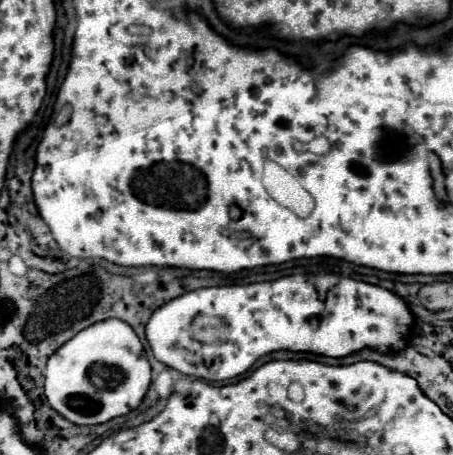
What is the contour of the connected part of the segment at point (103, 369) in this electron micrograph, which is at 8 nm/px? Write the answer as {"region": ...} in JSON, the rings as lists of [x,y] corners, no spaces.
{"region":[[[101,320],[63,344],[47,362],[45,398],[53,410],[77,425],[97,426],[125,416],[145,398],[151,384],[151,364],[133,328],[119,320]]]}

